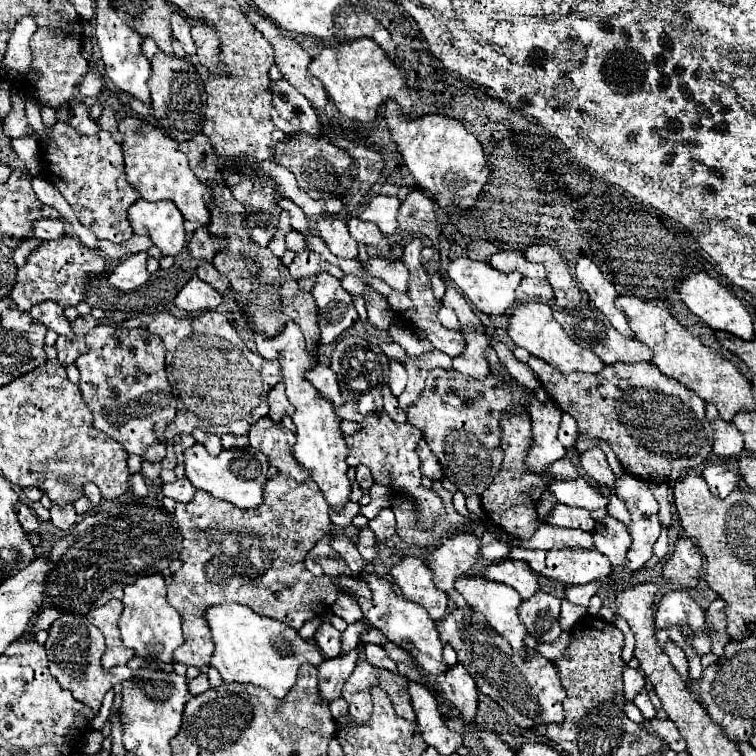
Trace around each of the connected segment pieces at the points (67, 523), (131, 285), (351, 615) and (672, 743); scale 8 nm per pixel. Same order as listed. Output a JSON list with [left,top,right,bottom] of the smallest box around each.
[[50,504,78,530],[108,252,150,290],[330,594,362,624],[650,718,686,752]]

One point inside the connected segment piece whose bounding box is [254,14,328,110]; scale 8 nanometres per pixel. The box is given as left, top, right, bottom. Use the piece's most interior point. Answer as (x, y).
(292, 61)

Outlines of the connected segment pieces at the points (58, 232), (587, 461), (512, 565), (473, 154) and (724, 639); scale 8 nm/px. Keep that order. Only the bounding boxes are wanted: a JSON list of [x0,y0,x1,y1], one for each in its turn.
[[34,220,66,240],[580,448,618,494],[482,560,540,600],[368,100,490,210],[706,598,728,656]]

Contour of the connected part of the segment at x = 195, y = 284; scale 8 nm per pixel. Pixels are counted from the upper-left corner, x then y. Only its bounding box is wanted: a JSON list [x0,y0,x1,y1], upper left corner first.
[174,276,222,312]

